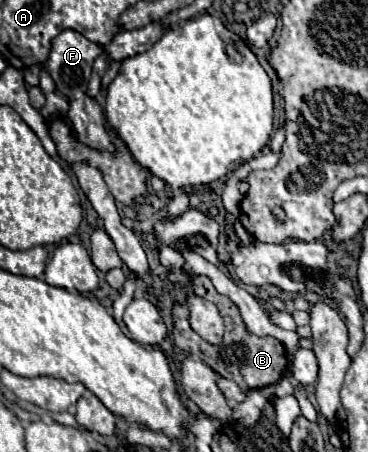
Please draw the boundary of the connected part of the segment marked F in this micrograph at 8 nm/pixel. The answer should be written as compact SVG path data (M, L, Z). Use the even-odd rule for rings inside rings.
M63 30L57 40L53 40L51 46L51 54L47 60L47 70L51 74L51 78L55 80L57 90L69 100L69 120L73 124L73 130L77 132L77 138L83 144L89 144L93 148L101 148L101 150L113 150L113 144L109 140L109 134L105 132L105 116L103 116L103 108L97 104L95 98L91 98L87 94L87 86L89 86L89 78L91 78L91 68L95 58L99 56L99 46L91 40L87 40L85 36L81 36L75 30Z

